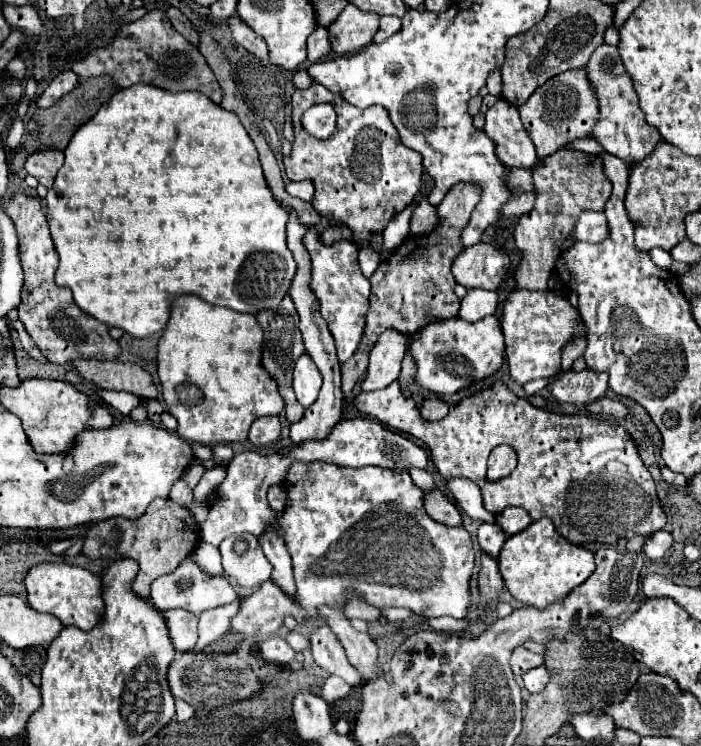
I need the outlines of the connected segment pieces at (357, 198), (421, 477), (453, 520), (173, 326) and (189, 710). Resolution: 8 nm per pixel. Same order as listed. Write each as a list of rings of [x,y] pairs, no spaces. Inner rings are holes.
[[[312,83],[308,89],[296,89],[292,95],[292,119],[294,119],[294,141],[292,141],[292,151],[288,157],[284,157],[284,169],[286,177],[290,181],[302,181],[302,179],[312,179],[314,183],[314,197],[312,197],[312,207],[326,219],[332,219],[336,223],[342,223],[346,227],[352,227],[352,243],[360,249],[370,247],[370,239],[376,233],[382,233],[388,221],[406,209],[412,201],[414,195],[420,191],[420,181],[422,181],[422,155],[404,147],[398,139],[398,131],[394,129],[388,111],[380,105],[372,105],[366,109],[358,109],[350,105],[348,101],[340,99],[340,95],[332,95],[326,87]],[[316,103],[332,103],[336,111],[336,131],[332,137],[320,141],[312,135],[308,135],[300,123],[302,113],[316,105]]]
[[[410,467],[410,469],[408,469],[408,473],[412,475],[414,483],[416,483],[420,489],[430,491],[430,489],[434,489],[434,487],[436,487],[436,485],[434,485],[434,479],[432,479],[432,475],[430,475],[428,471],[424,471],[424,469],[416,469],[416,467]]]
[[[440,489],[430,491],[430,493],[424,495],[424,507],[426,507],[426,513],[432,519],[436,519],[438,523],[444,523],[444,525],[450,525],[450,527],[462,525],[460,511]]]
[[[180,295],[172,301],[170,319],[158,341],[156,363],[164,401],[170,415],[178,421],[178,435],[190,443],[212,447],[216,443],[246,441],[254,419],[280,415],[284,409],[284,399],[276,391],[274,379],[262,367],[262,329],[254,315],[210,305],[196,295]]]
[[[176,701],[176,719],[178,721],[188,721],[194,717],[194,707],[188,705],[186,701]]]

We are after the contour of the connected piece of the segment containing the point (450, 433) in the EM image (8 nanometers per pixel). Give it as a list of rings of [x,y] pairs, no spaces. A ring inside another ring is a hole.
[[[398,381],[390,383],[380,391],[360,393],[356,397],[356,409],[392,429],[410,433],[424,441],[430,447],[434,469],[442,477],[468,477],[470,481],[474,481],[482,491],[484,509],[494,515],[502,513],[506,507],[522,507],[532,515],[534,521],[538,521],[540,517],[552,519],[556,531],[576,545],[586,545],[594,541],[614,545],[616,541],[630,539],[638,533],[652,535],[666,525],[666,513],[660,507],[654,479],[650,471],[646,471],[646,465],[638,455],[634,439],[622,425],[598,421],[588,415],[562,415],[538,409],[530,405],[530,401],[516,397],[502,381],[494,381],[490,387],[484,387],[482,391],[462,399],[440,421],[424,419],[414,399],[406,397],[400,391]],[[502,443],[510,445],[518,453],[518,465],[508,477],[490,481],[486,477],[486,461],[490,451]]]

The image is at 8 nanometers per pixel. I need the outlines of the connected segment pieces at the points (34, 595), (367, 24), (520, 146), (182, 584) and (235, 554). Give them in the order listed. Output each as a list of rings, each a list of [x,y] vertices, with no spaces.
[[[68,563],[36,565],[26,575],[26,589],[28,589],[28,603],[32,609],[42,613],[52,613],[64,625],[74,625],[84,631],[90,631],[102,621],[104,615],[102,579],[82,567],[74,567]]]
[[[348,3],[326,29],[332,51],[336,55],[352,55],[372,43],[372,37],[378,31],[378,15],[360,11]]]
[[[498,99],[486,111],[486,135],[496,143],[496,155],[506,167],[532,167],[536,163],[536,149],[528,137],[518,109],[506,99]]]
[[[188,557],[180,563],[180,567],[174,573],[158,577],[152,583],[150,599],[158,609],[176,609],[176,607],[180,607],[180,609],[186,609],[194,615],[200,615],[206,609],[214,609],[214,607],[232,603],[236,599],[236,591],[228,583],[226,577],[210,577],[210,575],[202,573],[198,569],[198,565],[194,563],[194,557]]]
[[[232,535],[220,543],[220,553],[226,577],[232,577],[238,585],[257,589],[270,579],[272,565],[264,557],[258,537]]]

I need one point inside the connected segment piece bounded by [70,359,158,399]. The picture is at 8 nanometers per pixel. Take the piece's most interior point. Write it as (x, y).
(114, 375)

